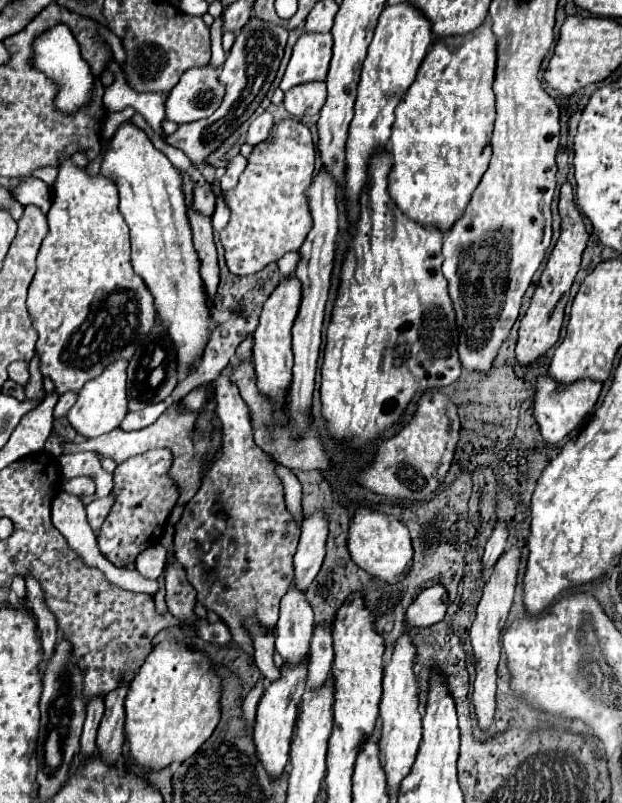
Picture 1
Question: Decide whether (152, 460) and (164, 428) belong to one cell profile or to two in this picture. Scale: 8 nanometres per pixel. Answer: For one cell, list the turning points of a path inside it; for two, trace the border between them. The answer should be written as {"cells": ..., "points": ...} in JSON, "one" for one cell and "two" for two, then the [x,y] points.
{"cells":"two","points":[[117,465],[150,450],[170,450],[172,463],[167,475],[175,484],[175,487],[178,488],[176,506]]}

